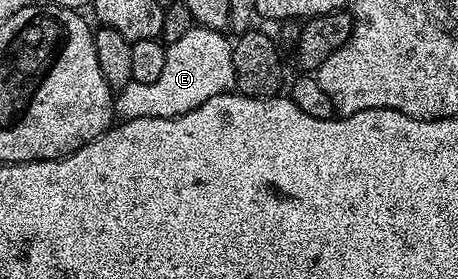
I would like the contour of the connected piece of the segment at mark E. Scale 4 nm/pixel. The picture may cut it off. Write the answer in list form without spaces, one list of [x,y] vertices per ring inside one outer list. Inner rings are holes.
[[[191,27],[173,45],[166,48],[166,63],[162,75],[154,83],[132,80],[114,97],[114,113],[120,121],[133,121],[147,117],[181,117],[223,93],[236,89],[234,59],[231,40],[224,38],[219,29]]]

